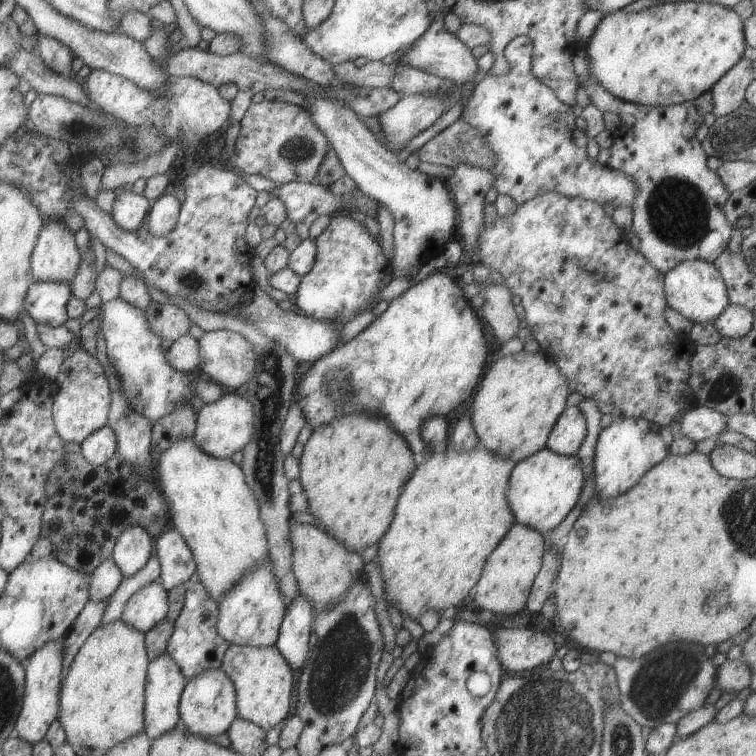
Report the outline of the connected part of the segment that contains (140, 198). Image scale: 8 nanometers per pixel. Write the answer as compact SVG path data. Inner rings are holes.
M122 192L114 201L112 218L122 230L136 232L145 224L151 205L144 195Z

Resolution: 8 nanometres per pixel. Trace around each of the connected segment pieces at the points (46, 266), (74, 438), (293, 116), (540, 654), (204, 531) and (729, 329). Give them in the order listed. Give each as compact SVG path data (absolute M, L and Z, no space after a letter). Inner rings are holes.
M45 219L31 256L31 278L36 282L72 284L82 262L74 234L64 221Z
M82 347L73 353L66 353L54 386L53 419L58 436L64 442L81 445L94 431L108 425L112 391L96 356L92 356Z
M262 100L252 103L240 122L235 154L229 167L243 175L258 174L282 185L288 182L311 183L329 151L329 140L314 124L303 106Z
M498 628L498 658L507 674L530 672L548 665L556 656L554 640L533 628Z
M182 438L160 454L158 458L158 484L164 498L170 504L171 521L182 534L196 561L198 575L208 590L210 598L218 600L234 586L238 580L258 564L270 560L266 528L260 518L260 504L254 490L246 484L246 476L241 466L229 458L212 458L202 452L193 438Z
M728 304L726 310L714 320L716 328L723 337L744 338L753 328L753 311L737 304Z

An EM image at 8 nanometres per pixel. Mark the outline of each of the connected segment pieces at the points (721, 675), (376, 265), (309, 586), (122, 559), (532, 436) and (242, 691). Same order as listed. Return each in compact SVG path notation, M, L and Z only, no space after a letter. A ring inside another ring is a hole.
M739 657L737 660L725 661L716 670L716 686L724 693L738 694L744 688L750 687L752 672L746 662Z
M352 214L332 215L327 228L316 239L316 262L295 292L297 310L314 318L342 326L380 302L379 293L395 279L393 263L383 252L379 238L370 234Z
M292 522L290 526L290 540L294 554L292 554L292 570L298 580L300 593L314 608L314 618L334 606L344 594L350 590L352 582L358 580L363 573L364 560L359 552L352 552L342 542L332 538L322 527L307 523Z
M140 526L126 528L112 550L113 561L124 577L135 575L155 552L155 542Z
M540 350L536 353L521 351L517 354L504 355L493 366L490 366L486 376L480 380L480 386L478 386L474 402L472 402L472 426L474 426L478 440L484 449L500 458L514 460L518 464L546 448L555 422L568 406L566 400L570 394L568 382L562 376L562 372L552 357L548 358Z
M230 645L225 652L222 669L236 687L238 717L242 720L268 731L293 713L296 691L294 672L276 645L268 648Z

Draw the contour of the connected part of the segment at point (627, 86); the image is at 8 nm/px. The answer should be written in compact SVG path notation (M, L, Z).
M667 2L639 12L614 11L603 16L585 44L589 68L600 84L614 96L646 106L693 102L744 56L746 37L742 18L728 6L705 2Z

